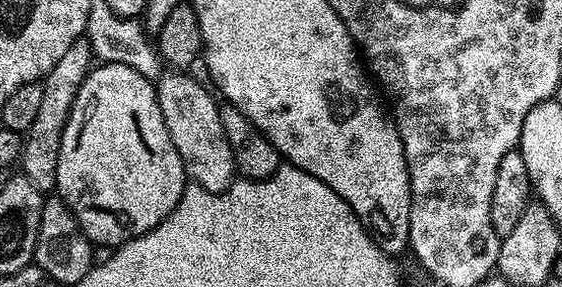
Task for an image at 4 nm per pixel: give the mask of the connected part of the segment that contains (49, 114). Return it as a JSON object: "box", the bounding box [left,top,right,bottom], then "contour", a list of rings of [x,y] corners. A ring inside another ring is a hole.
{"box":[21,39,93,195],"contour":[[[80,39],[57,59],[53,71],[49,71],[41,84],[41,108],[37,119],[33,119],[33,127],[29,127],[23,138],[23,155],[21,158],[22,176],[37,187],[37,191],[47,195],[55,189],[57,183],[57,159],[61,155],[61,135],[65,135],[65,123],[71,114],[73,103],[77,99],[77,91],[85,83],[85,79],[91,74],[93,68],[93,54],[90,43],[86,39]]]}

